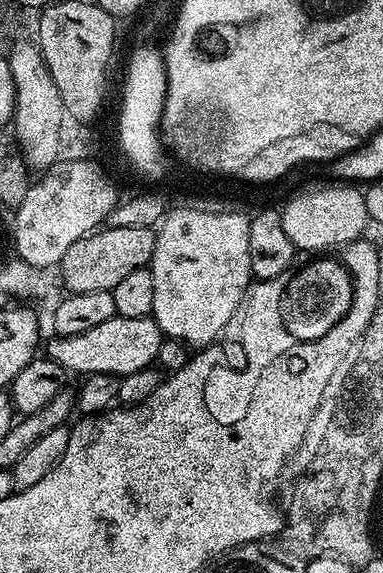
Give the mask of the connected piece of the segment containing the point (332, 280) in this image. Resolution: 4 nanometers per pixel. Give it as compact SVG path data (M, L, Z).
M331 258L312 259L315 261L305 265L286 285L282 302L283 325L299 341L321 338L354 307L351 273L342 261Z

